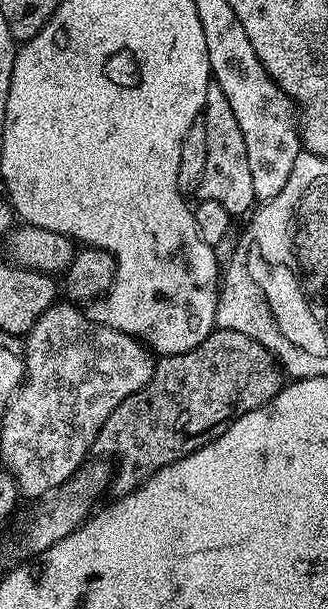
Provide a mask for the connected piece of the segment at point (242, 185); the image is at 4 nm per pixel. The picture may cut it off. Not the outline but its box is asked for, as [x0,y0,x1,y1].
[196,82,256,216]

